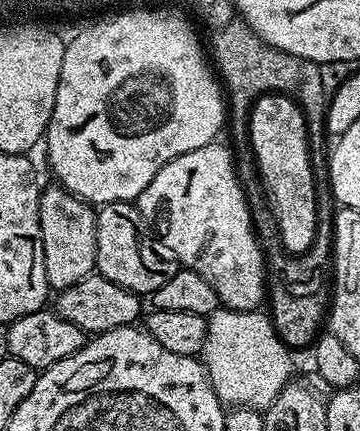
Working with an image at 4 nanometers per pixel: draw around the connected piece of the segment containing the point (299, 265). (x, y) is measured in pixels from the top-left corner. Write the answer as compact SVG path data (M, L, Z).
M244 22L229 23L218 30L221 36L219 45L220 64L216 67L219 72L220 82L227 92L227 119L233 123L233 143L231 150L235 156L235 166L237 168L237 177L242 184L249 185L252 179L255 179L255 162L253 149L247 145L247 128L249 125L249 114L261 95L267 95L270 92L287 93L301 107L305 115L306 129L309 139L309 153L317 151L317 172L313 174L314 181L321 179L321 212L317 214L317 232L315 233L314 243L309 251L301 255L291 255L286 253L281 244L273 241L270 247L267 247L267 307L271 312L273 328L276 329L278 337L284 341L286 347L296 349L296 347L308 348L316 340L323 327L323 320L327 315L327 308L331 303L331 252L333 250L333 224L335 222L335 200L333 197L333 186L329 183L329 161L327 158L327 143L325 139L327 132L325 130L325 114L329 108L331 96L323 93L322 78L318 64L295 57L291 53L283 53L271 45L263 42L259 36L254 35Z

